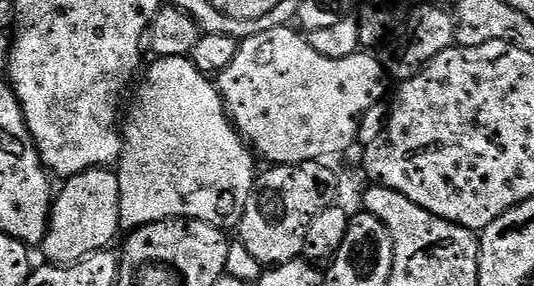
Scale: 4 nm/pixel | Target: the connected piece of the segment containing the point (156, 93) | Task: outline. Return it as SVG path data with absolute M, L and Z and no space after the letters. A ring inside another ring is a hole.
M158 56L156 60L149 70L144 70L145 82L137 93L137 102L129 118L123 121L123 152L117 173L121 188L122 226L132 231L175 217L212 222L236 218L238 207L243 207L253 192L254 154L247 148L242 134L238 130L236 133L232 123L225 118L225 105L216 87L209 82L212 80L198 71L188 56ZM181 157L185 157L185 173L177 173L177 161L181 161Z

